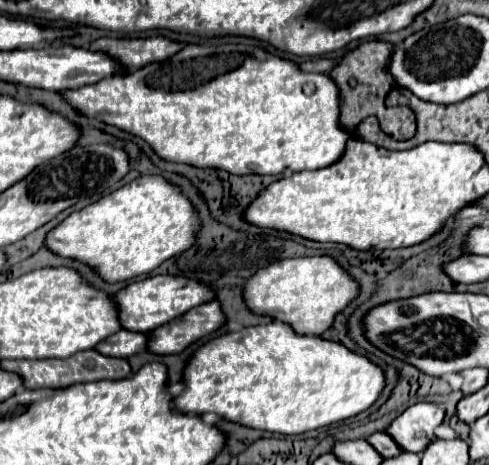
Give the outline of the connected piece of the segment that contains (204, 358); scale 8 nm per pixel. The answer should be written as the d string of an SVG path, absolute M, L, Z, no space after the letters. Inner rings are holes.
M282 322L250 326L208 340L190 356L182 376L184 390L174 398L174 410L198 416L212 412L234 424L284 436L302 434L356 416L370 408L384 388L382 370L364 356L350 352L338 342L300 336Z

